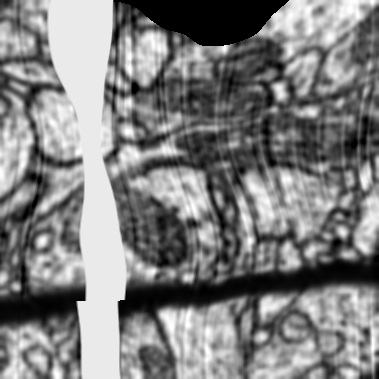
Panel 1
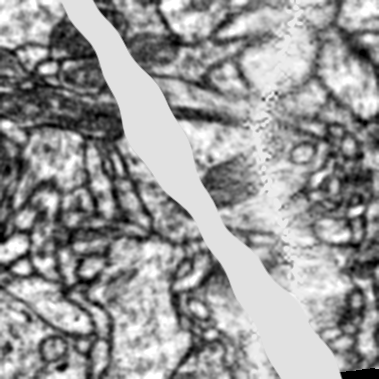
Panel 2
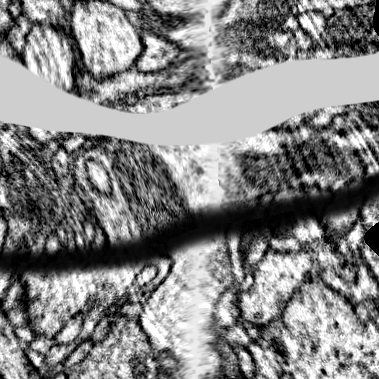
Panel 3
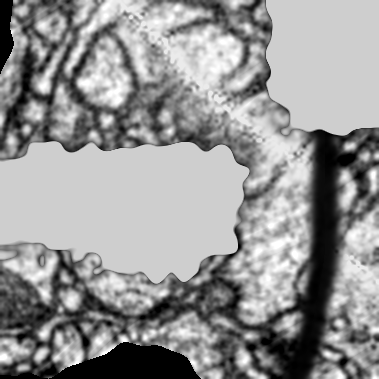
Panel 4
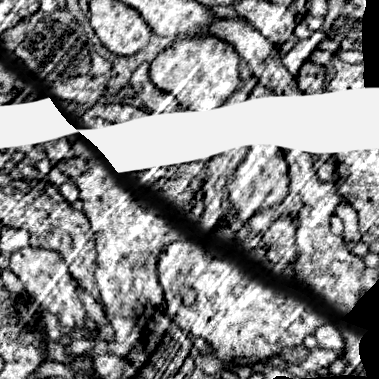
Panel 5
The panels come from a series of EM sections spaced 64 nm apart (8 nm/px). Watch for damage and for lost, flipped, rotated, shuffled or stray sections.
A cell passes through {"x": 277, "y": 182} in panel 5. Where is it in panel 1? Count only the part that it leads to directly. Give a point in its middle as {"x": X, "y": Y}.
{"x": 7, "y": 154}

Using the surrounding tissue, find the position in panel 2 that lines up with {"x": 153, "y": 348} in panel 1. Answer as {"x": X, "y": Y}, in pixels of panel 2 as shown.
{"x": 189, "y": 366}

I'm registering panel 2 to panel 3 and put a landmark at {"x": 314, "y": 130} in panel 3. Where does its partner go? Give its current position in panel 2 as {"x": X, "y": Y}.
{"x": 51, "y": 90}

